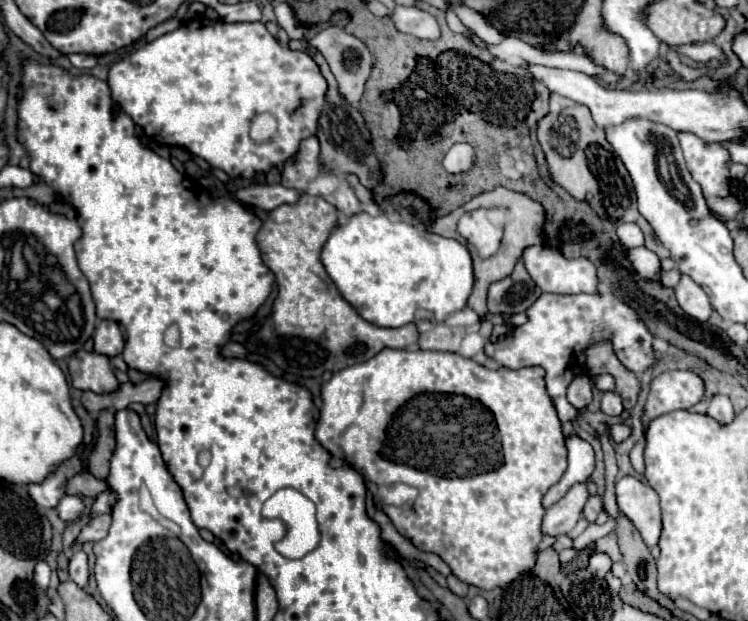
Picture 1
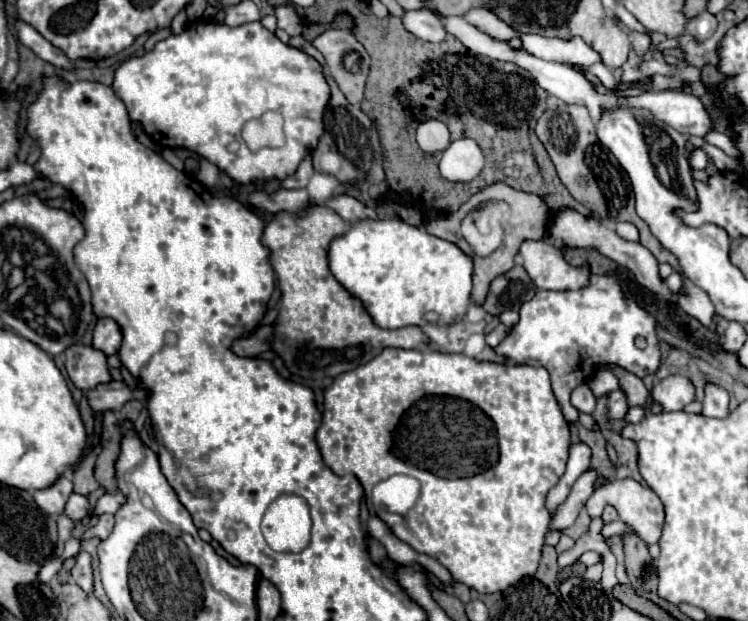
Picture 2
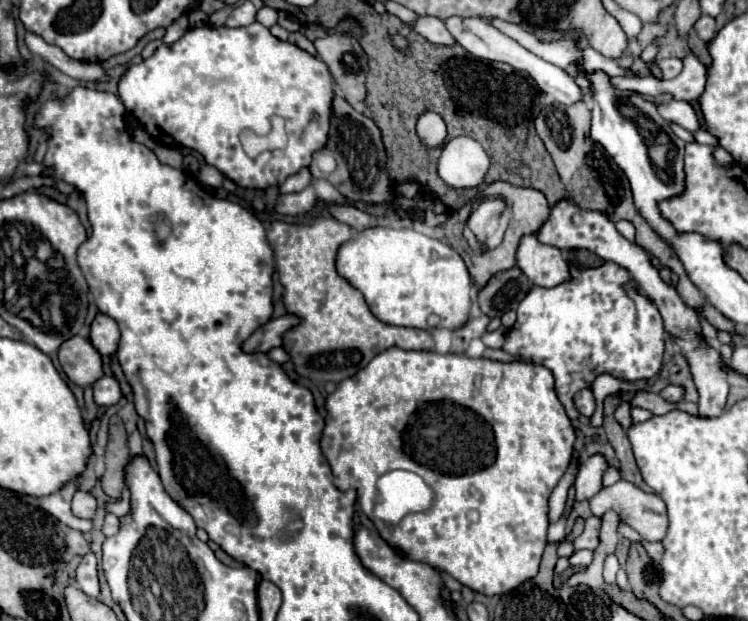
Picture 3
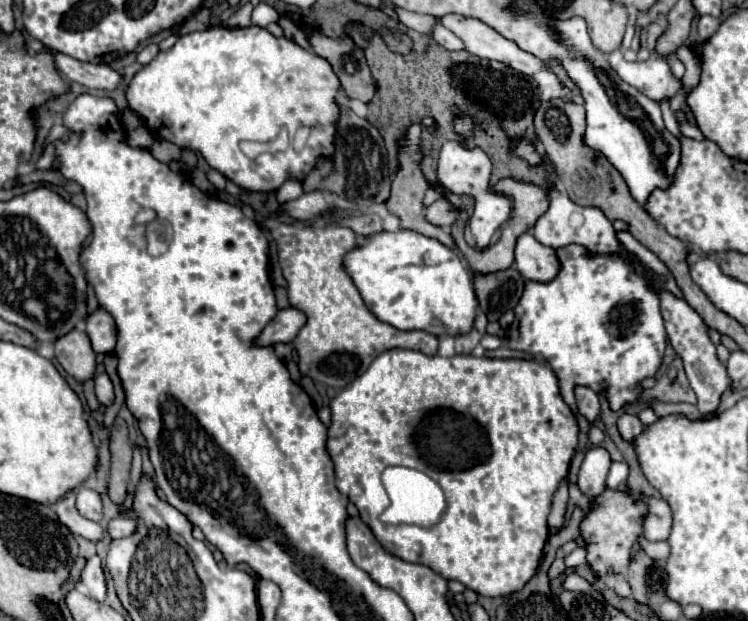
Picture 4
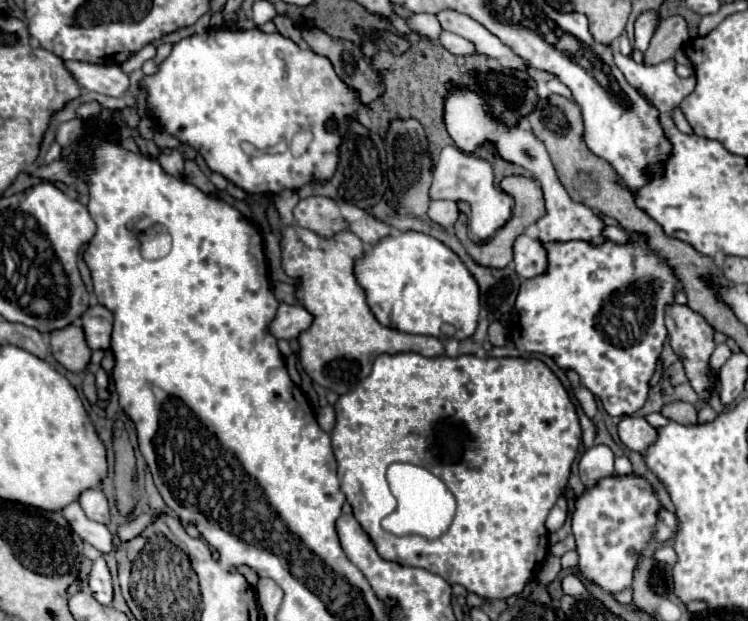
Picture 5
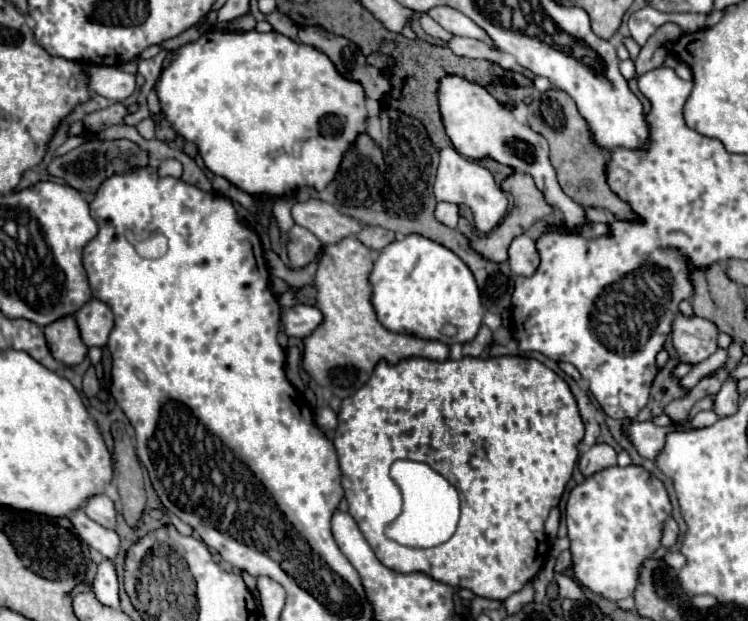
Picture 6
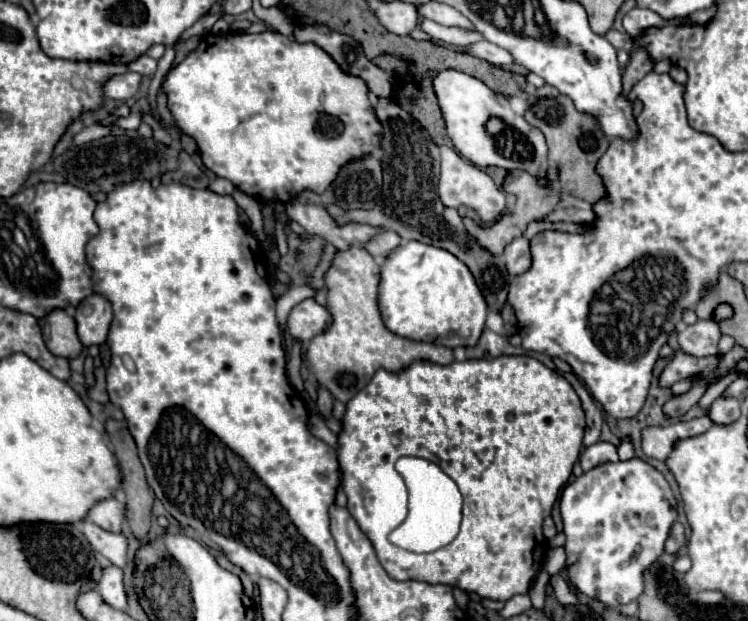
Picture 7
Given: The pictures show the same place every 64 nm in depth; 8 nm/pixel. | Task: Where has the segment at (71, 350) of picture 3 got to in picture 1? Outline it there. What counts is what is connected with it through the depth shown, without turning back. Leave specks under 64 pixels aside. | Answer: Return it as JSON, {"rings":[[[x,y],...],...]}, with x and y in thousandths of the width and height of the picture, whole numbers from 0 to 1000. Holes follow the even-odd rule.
{"rings":[[[107,564],[99,573],[94,573],[91,593],[96,605],[96,622],[104,628],[123,628],[128,634],[144,634],[160,625],[160,615],[155,612],[150,599],[147,576],[136,570]]]}

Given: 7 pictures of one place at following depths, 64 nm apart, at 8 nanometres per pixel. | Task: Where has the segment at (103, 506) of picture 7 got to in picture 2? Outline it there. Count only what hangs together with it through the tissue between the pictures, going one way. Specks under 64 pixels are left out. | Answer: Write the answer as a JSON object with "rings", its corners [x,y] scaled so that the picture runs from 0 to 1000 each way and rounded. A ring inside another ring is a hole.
{"rings":[[[96,795],[86,815],[86,831],[91,831],[94,837],[110,837],[120,828],[120,821],[123,821],[123,815],[115,799]]]}

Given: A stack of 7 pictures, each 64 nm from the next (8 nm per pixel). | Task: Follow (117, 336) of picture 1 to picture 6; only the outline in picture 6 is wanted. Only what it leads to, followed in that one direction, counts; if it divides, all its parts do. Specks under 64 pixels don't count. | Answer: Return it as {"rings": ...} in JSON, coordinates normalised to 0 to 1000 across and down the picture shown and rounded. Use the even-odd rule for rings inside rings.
{"rings":[[[120,483],[115,493],[110,493],[102,502],[102,519],[110,538],[110,548],[118,560],[123,557],[142,557],[144,551],[144,538],[152,525],[152,512],[150,512],[150,499],[134,486],[134,483]]]}

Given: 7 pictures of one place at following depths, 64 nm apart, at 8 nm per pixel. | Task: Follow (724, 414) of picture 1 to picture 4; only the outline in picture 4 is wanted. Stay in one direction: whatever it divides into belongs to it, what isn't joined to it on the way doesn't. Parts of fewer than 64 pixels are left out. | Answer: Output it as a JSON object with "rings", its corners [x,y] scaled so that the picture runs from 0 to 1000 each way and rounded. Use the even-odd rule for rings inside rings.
{"rings":[[[738,303],[733,316],[735,316],[735,335],[733,335],[733,341],[717,357],[717,364],[714,364],[714,383],[717,383],[719,390],[725,390],[727,396],[735,396],[735,399],[754,399],[754,396],[759,396],[759,393],[775,393],[775,396],[781,396],[783,403],[789,403],[789,406],[794,406],[794,409],[805,409],[805,412],[821,412],[821,409],[826,409],[826,412],[834,415],[834,422],[845,425],[845,428],[850,432],[850,438],[856,438],[856,441],[861,438],[858,422],[848,419],[848,409],[840,406],[840,403],[829,393],[829,386],[826,386],[826,380],[824,380],[824,370],[821,370],[818,357],[807,348],[807,341],[802,341],[799,335],[778,335],[778,332],[767,329],[749,303]],[[773,345],[778,348],[778,361],[767,361],[767,351],[770,351]],[[869,451],[869,457],[872,457],[872,464],[877,464],[877,470],[882,477],[882,499],[885,499],[885,512],[888,512],[888,525],[890,525],[896,554],[901,557],[906,573],[914,580],[914,593],[917,593],[922,622],[933,638],[933,651],[930,654],[933,654],[939,673],[949,673],[949,670],[957,667],[957,660],[963,654],[963,641],[976,622],[971,586],[960,580],[957,557],[947,544],[947,525],[933,509],[933,502],[928,496],[922,496],[912,480],[904,480],[890,464],[880,464],[874,457],[874,451]]]}

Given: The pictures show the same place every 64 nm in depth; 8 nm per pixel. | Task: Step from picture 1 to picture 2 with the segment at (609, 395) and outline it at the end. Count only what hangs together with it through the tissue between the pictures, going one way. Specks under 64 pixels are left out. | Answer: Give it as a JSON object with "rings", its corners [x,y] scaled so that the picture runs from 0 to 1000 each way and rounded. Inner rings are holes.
{"rings":[[[821,628],[813,634],[813,670],[821,673],[821,676],[832,676],[837,660],[840,660],[840,651],[837,651],[837,641],[832,634],[832,628]]]}

